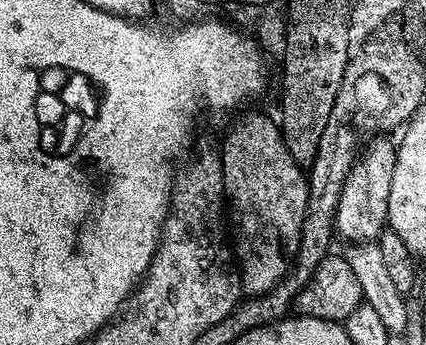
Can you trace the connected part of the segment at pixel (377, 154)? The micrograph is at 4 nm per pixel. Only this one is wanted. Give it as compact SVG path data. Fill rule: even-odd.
M380 134L367 141L343 187L336 211L336 231L352 240L348 242L376 242L380 233L388 228L388 199L390 182L394 182L397 149L388 139L387 135Z

